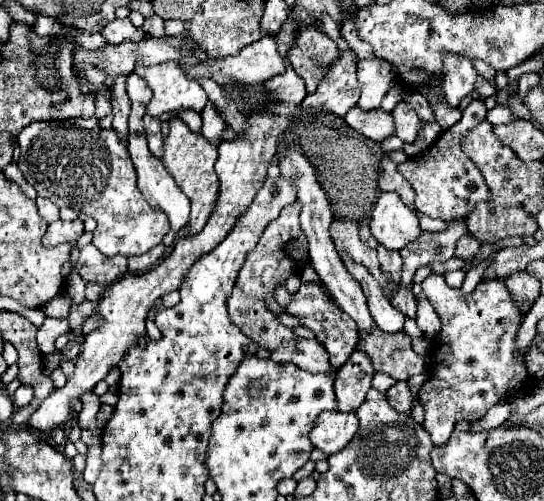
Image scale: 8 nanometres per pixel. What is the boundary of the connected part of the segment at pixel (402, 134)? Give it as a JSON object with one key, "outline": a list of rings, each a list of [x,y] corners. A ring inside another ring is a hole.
{"outline":[[[399,102],[391,114],[395,120],[395,136],[399,136],[403,142],[415,142],[421,130],[421,118],[417,112],[407,102]]]}

